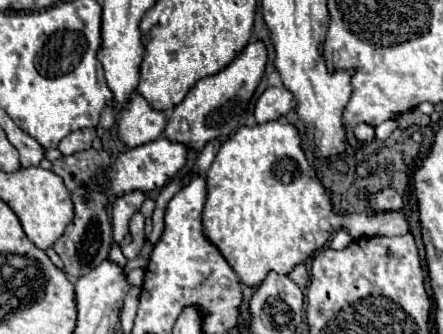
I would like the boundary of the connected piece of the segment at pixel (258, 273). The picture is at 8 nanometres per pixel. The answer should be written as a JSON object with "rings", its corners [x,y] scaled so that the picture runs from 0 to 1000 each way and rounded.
{"rings":[[[594,368],[544,380],[517,410],[476,506],[467,512],[467,608],[458,626],[458,674],[476,728],[494,740],[544,847],[580,859],[607,811],[634,823],[688,787],[698,757],[679,751],[693,704],[729,740],[761,680],[770,644],[752,632],[743,572],[707,518],[698,530],[698,482],[679,440],[679,404],[657,368]]]}

